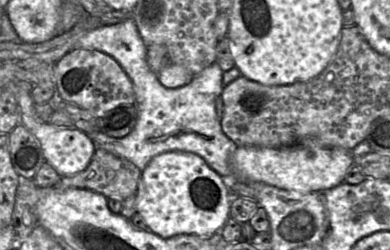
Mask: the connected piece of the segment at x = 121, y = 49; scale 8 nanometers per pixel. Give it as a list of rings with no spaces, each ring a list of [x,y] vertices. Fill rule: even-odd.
[[[127,19],[111,25],[103,25],[91,30],[82,36],[74,45],[74,49],[98,50],[113,57],[124,69],[133,84],[135,105],[138,110],[138,119],[133,130],[124,137],[111,137],[101,131],[95,131],[92,141],[96,149],[104,149],[118,157],[127,159],[141,171],[156,155],[168,151],[192,152],[202,157],[207,164],[228,183],[236,182],[230,159],[237,145],[223,132],[221,121],[216,112],[216,99],[222,95],[223,71],[217,63],[206,67],[200,74],[195,75],[192,81],[179,88],[166,88],[159,81],[158,74],[153,72],[147,63],[147,46],[142,40],[135,21]]]

